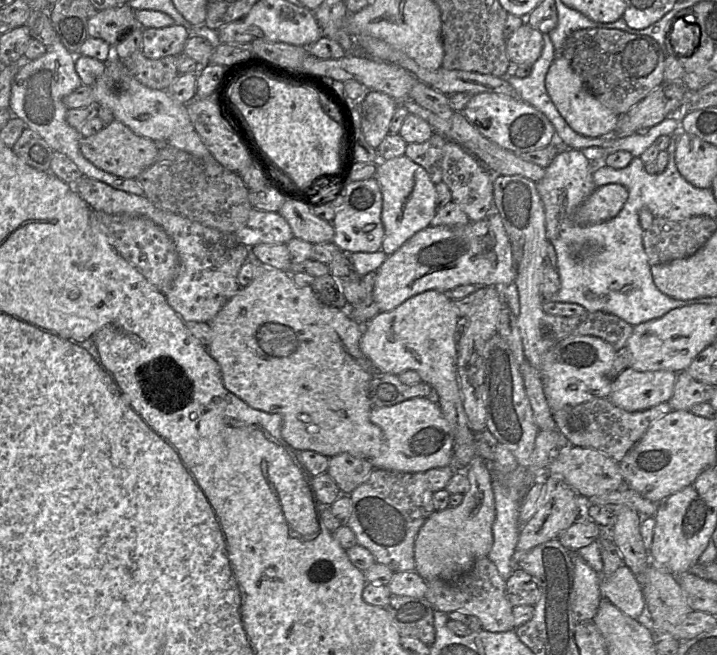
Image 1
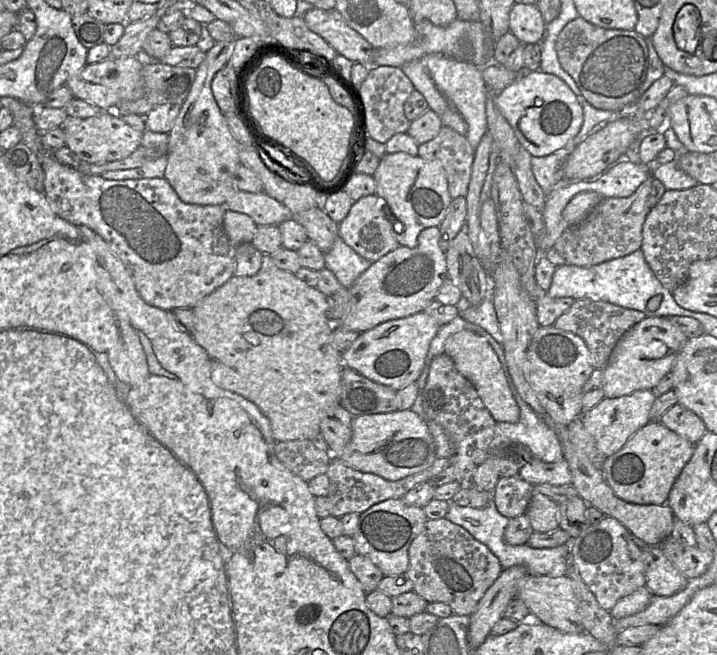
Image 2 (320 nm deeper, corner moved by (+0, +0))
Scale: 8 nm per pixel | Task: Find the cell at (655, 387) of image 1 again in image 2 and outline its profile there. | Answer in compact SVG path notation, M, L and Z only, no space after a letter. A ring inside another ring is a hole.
M639 390L617 398L603 398L596 406L585 411L581 420L585 429L594 438L598 451L607 458L617 452L650 418L656 399L652 390Z

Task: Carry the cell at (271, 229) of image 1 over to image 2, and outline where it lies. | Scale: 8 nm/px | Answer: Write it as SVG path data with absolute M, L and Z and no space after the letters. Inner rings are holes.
M236 190L225 203L228 210L250 216L257 226L280 225L292 218L289 209L264 191L251 193Z

